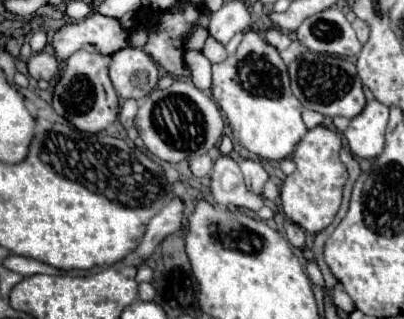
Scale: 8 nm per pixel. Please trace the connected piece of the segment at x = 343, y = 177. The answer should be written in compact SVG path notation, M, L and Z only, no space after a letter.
M319 125L309 129L307 135L299 141L297 149L293 151L293 161L297 165L295 173L289 175L281 187L281 207L285 215L299 227L309 233L319 233L331 225L333 217L341 205L341 191L347 183L347 169L339 159L341 151L341 137Z

